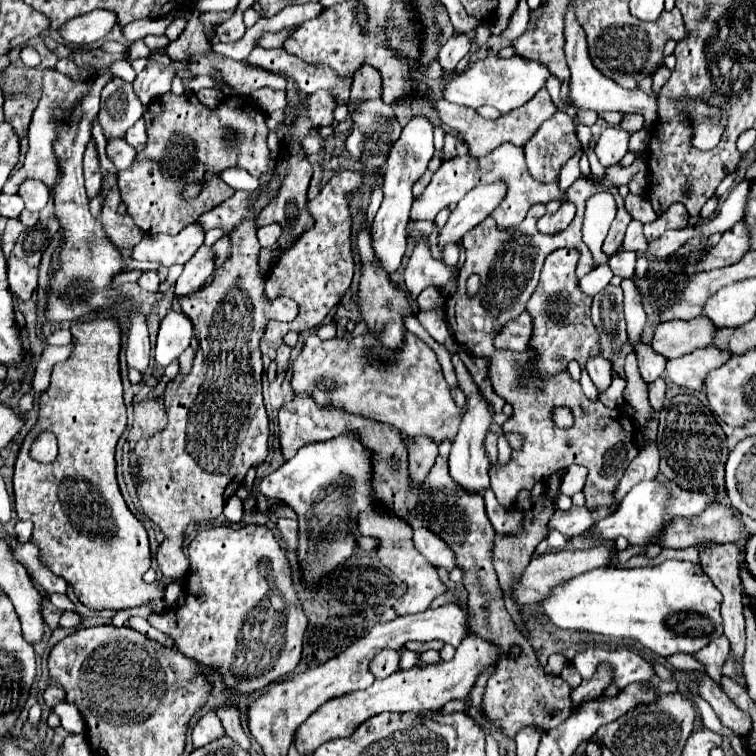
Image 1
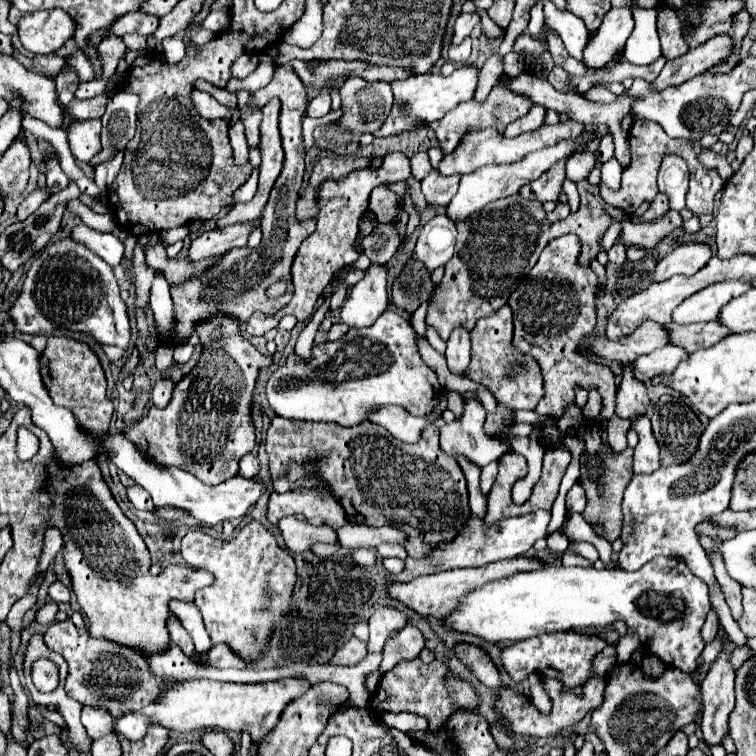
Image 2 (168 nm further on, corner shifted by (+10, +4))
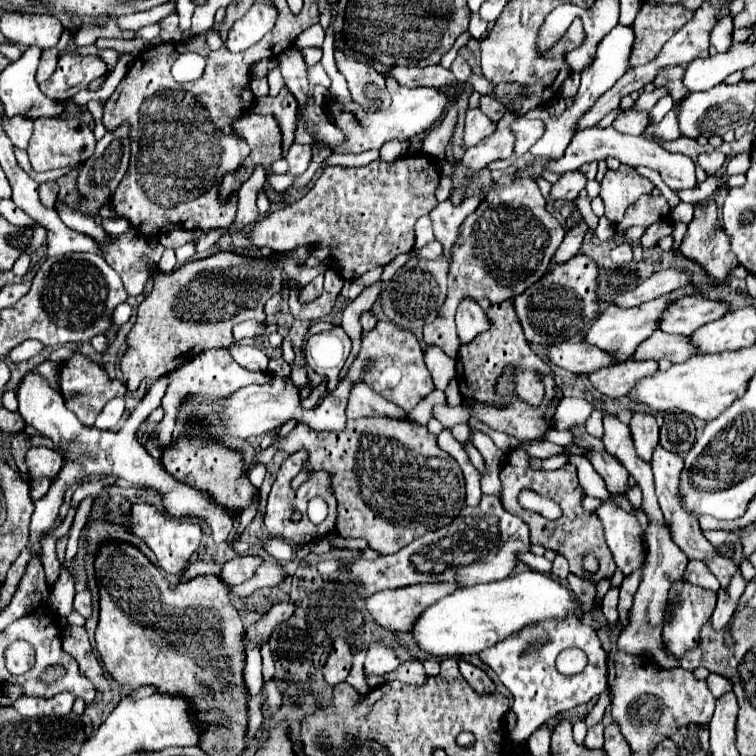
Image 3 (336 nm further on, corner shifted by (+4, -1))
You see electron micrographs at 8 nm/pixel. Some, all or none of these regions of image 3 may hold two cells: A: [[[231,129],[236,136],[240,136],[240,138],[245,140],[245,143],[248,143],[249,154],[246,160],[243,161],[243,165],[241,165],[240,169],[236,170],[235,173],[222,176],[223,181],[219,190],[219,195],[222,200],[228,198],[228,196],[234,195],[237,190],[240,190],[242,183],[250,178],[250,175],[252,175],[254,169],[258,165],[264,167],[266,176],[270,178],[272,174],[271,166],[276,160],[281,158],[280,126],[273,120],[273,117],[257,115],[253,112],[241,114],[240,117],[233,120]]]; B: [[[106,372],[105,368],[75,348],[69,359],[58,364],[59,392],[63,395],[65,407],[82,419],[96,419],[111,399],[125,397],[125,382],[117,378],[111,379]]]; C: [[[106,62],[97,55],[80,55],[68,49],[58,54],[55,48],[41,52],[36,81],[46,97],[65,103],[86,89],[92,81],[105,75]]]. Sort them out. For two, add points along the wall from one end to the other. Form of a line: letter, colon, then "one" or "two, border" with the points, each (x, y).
A: one
B: one
C: two, border (59, 55), (51, 74), (39, 84)

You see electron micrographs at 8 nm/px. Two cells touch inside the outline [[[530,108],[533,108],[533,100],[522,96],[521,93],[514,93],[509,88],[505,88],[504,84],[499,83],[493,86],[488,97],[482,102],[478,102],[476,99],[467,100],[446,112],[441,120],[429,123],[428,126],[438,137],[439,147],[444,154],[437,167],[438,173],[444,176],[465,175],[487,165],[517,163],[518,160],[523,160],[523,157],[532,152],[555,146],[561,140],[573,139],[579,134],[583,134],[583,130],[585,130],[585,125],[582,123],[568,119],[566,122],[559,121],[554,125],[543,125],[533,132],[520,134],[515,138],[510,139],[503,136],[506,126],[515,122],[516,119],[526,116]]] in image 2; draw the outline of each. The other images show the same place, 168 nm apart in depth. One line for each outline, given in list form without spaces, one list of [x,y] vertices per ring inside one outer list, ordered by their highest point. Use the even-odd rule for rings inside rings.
[[[496,84],[493,86],[488,97],[482,102],[476,99],[470,99],[466,102],[458,104],[457,107],[450,109],[446,112],[441,120],[429,123],[429,127],[434,130],[435,135],[438,137],[439,147],[442,149],[444,155],[449,155],[461,143],[461,139],[473,129],[492,128],[494,131],[503,133],[503,130],[511,122],[516,119],[526,116],[527,112],[533,108],[533,100],[529,97],[522,96],[521,93],[514,93],[509,88],[505,88],[504,84]]]
[[[568,119],[566,122],[559,121],[554,125],[543,125],[533,130],[533,132],[520,134],[511,139],[506,138],[503,133],[494,131],[492,128],[473,129],[466,132],[455,150],[449,155],[444,155],[437,170],[444,176],[465,175],[487,165],[517,163],[518,160],[523,160],[523,157],[530,155],[532,152],[555,146],[561,140],[573,139],[579,134],[583,134],[583,130],[585,130],[585,125],[573,119]]]

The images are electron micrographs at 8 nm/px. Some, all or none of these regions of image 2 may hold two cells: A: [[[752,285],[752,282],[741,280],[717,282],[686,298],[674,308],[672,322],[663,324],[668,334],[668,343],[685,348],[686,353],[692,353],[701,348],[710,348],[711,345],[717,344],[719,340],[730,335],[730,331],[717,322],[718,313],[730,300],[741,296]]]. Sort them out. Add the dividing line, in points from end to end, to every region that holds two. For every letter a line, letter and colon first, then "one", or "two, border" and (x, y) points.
A: two, border (716, 321), (687, 324), (672, 322)

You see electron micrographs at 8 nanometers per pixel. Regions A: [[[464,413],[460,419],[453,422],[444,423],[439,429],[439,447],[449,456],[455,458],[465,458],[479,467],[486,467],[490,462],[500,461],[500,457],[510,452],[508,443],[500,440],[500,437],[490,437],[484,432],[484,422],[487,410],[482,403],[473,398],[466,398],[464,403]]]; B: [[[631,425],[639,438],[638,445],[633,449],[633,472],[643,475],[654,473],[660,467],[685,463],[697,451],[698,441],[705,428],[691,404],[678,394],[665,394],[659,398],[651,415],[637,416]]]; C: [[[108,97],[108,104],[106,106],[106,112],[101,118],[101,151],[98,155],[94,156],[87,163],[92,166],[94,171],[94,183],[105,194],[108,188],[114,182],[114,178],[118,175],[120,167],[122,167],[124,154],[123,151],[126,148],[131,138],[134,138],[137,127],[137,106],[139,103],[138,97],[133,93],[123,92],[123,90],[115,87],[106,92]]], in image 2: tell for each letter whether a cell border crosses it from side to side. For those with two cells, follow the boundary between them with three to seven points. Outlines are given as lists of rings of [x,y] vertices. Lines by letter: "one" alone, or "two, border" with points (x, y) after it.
A: one
B: two, border (649, 415), (650, 427), (660, 450), (661, 466)
C: two, border (122, 151), (116, 151), (106, 161), (94, 168)

